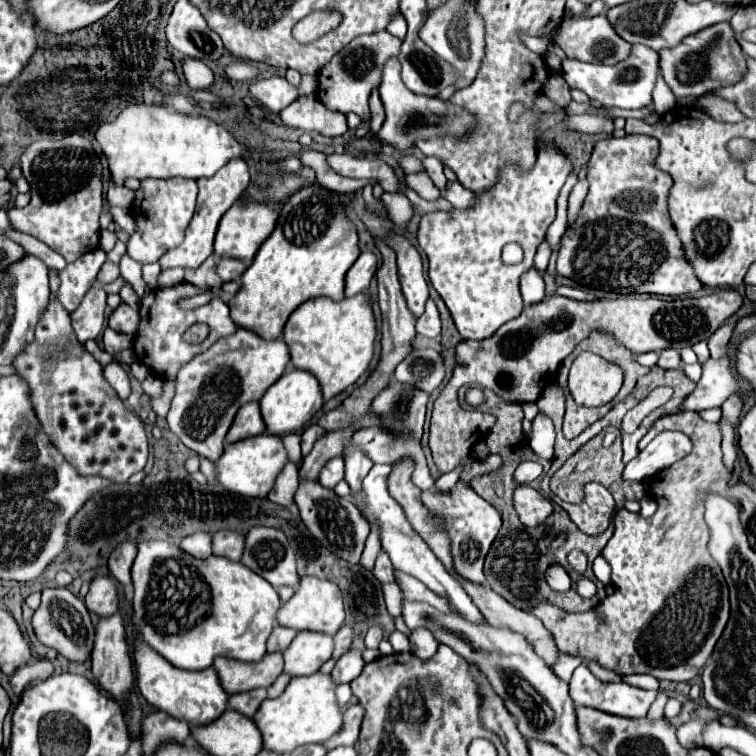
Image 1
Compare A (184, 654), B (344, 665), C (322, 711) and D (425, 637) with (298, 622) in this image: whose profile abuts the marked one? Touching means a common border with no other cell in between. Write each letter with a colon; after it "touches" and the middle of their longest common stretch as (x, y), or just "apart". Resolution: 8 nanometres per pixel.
A: touches (276, 613)
B: apart
C: apart
D: apart

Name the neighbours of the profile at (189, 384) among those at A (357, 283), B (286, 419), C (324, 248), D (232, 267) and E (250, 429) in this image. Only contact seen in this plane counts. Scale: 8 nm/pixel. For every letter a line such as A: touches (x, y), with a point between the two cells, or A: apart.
A: apart
B: touches (272, 384)
C: touches (257, 334)
D: apart
E: touches (236, 413)

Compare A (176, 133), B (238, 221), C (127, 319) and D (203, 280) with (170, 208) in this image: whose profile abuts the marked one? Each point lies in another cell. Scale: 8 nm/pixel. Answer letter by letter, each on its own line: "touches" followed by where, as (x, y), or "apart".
A: touches (169, 177)
B: apart
C: apart
D: apart

